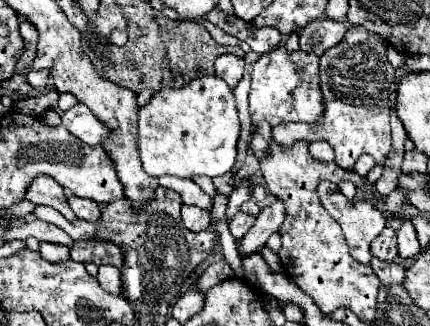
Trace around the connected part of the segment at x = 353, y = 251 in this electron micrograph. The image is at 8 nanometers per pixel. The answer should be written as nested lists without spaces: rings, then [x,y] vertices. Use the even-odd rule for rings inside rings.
[[[322,181],[320,187],[318,187],[318,197],[324,205],[324,209],[330,211],[330,215],[338,221],[338,225],[342,227],[344,231],[344,237],[346,237],[346,243],[350,247],[350,255],[360,261],[360,263],[370,263],[372,259],[372,253],[370,253],[370,243],[382,233],[384,225],[386,225],[386,215],[380,207],[376,207],[374,203],[368,203],[368,201],[348,201],[342,191],[338,189],[336,183],[330,183],[330,181]]]

